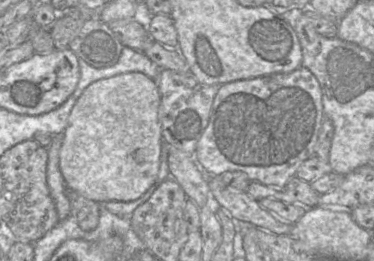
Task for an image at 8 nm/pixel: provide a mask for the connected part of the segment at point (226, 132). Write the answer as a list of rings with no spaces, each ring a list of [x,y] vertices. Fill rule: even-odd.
[[[300,66],[289,73],[279,73],[219,86],[213,100],[210,118],[196,146],[196,157],[210,174],[242,171],[251,182],[284,185],[295,176],[301,164],[315,156],[324,118],[321,87],[310,70]]]

